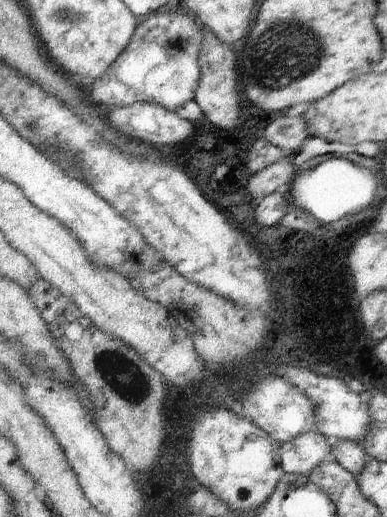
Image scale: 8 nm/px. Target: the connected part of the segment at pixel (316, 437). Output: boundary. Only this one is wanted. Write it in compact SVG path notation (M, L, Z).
M319 432L296 435L280 444L281 467L287 474L308 475L323 460L335 462L331 448L331 440Z

